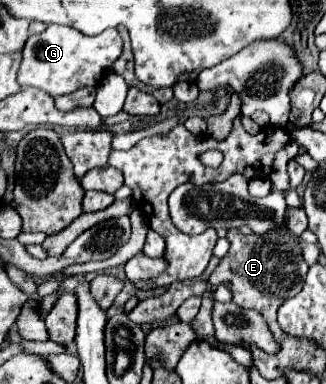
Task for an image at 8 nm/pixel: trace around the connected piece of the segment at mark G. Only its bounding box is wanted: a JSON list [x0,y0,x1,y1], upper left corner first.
[17,25,121,97]

